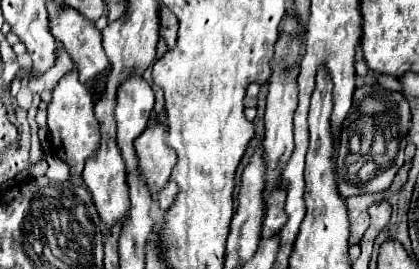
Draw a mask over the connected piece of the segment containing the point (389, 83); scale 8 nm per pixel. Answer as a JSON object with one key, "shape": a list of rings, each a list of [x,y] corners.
{"shape":[[[376,74],[375,76],[378,84],[382,88],[389,89],[390,91],[402,92],[402,87],[399,79],[384,74],[380,74],[380,75]]]}

